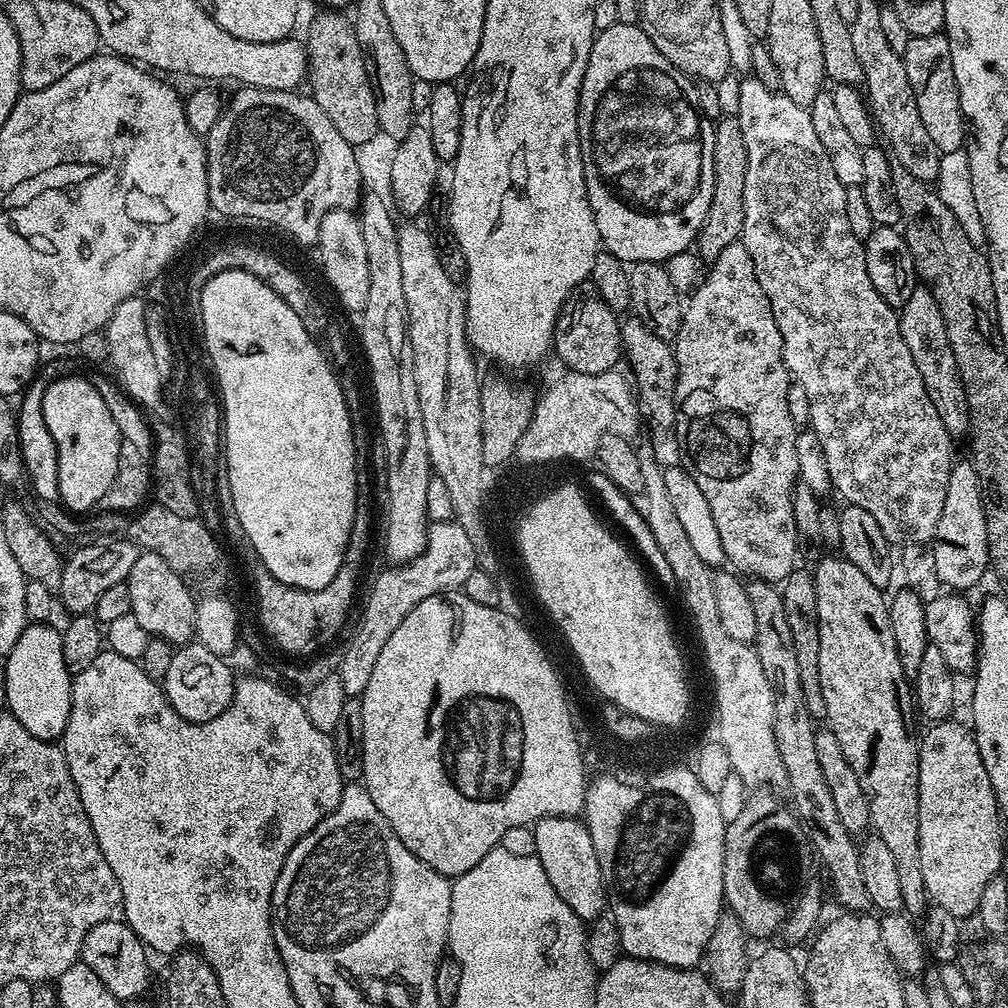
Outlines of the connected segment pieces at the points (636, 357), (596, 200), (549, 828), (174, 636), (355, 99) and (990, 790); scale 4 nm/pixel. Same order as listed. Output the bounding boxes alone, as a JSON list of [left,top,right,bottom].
[[620,318,678,429],[578,22,715,265],[532,816,608,922],[127,550,197,646],[306,12,378,146],[918,718,1004,918]]

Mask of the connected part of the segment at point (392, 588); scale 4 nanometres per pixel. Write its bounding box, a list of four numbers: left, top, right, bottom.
[338,519,477,698]

